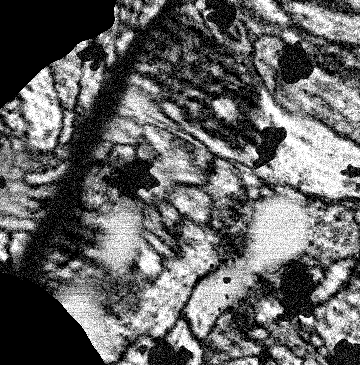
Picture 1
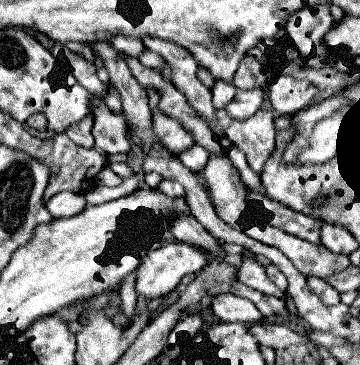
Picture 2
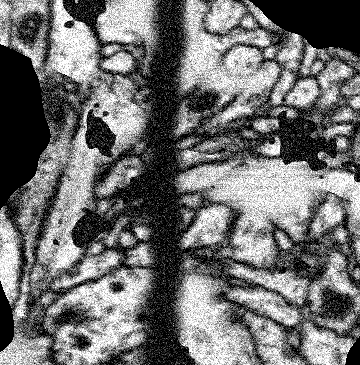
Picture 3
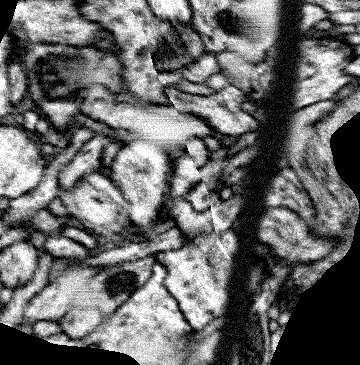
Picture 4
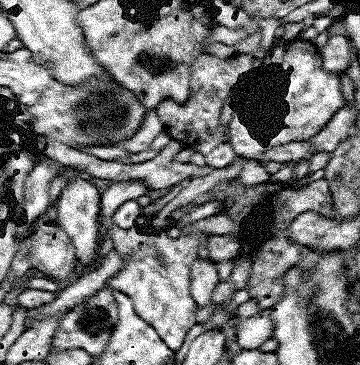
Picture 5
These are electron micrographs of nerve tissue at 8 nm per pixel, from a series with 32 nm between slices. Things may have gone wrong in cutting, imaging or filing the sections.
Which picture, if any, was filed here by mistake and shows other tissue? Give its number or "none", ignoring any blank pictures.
1

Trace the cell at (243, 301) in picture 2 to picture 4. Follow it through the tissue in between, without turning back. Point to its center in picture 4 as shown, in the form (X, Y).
(87, 158)

